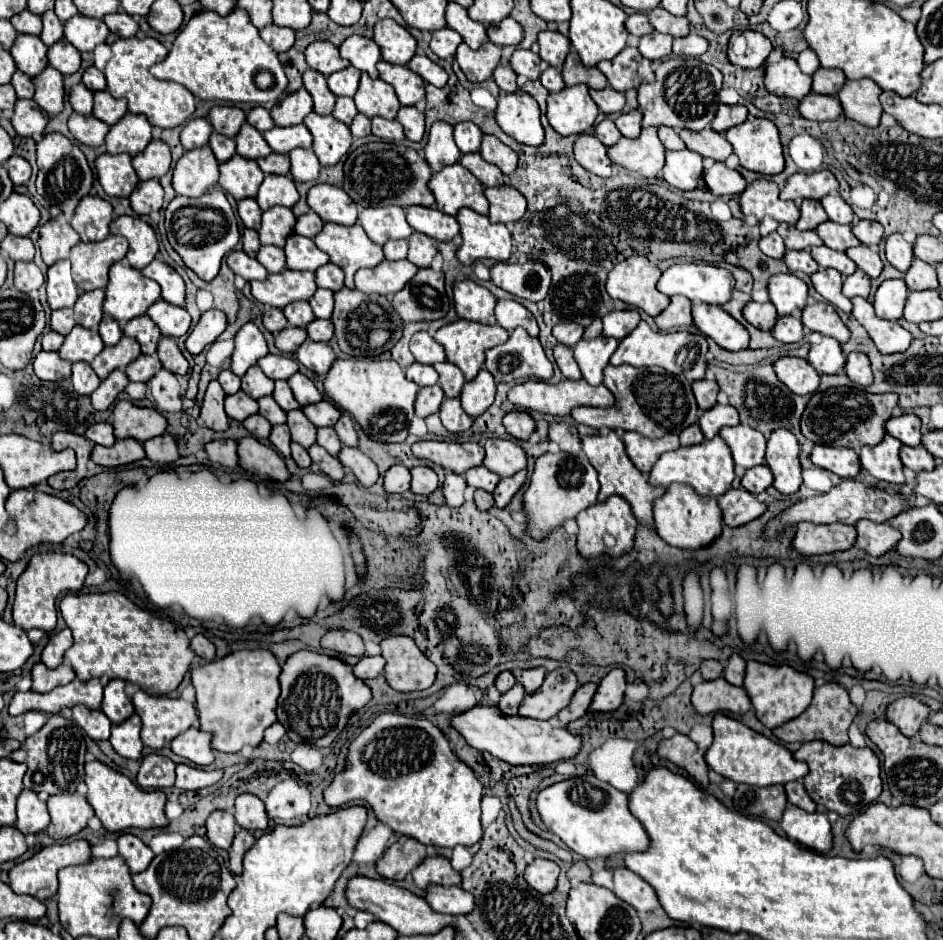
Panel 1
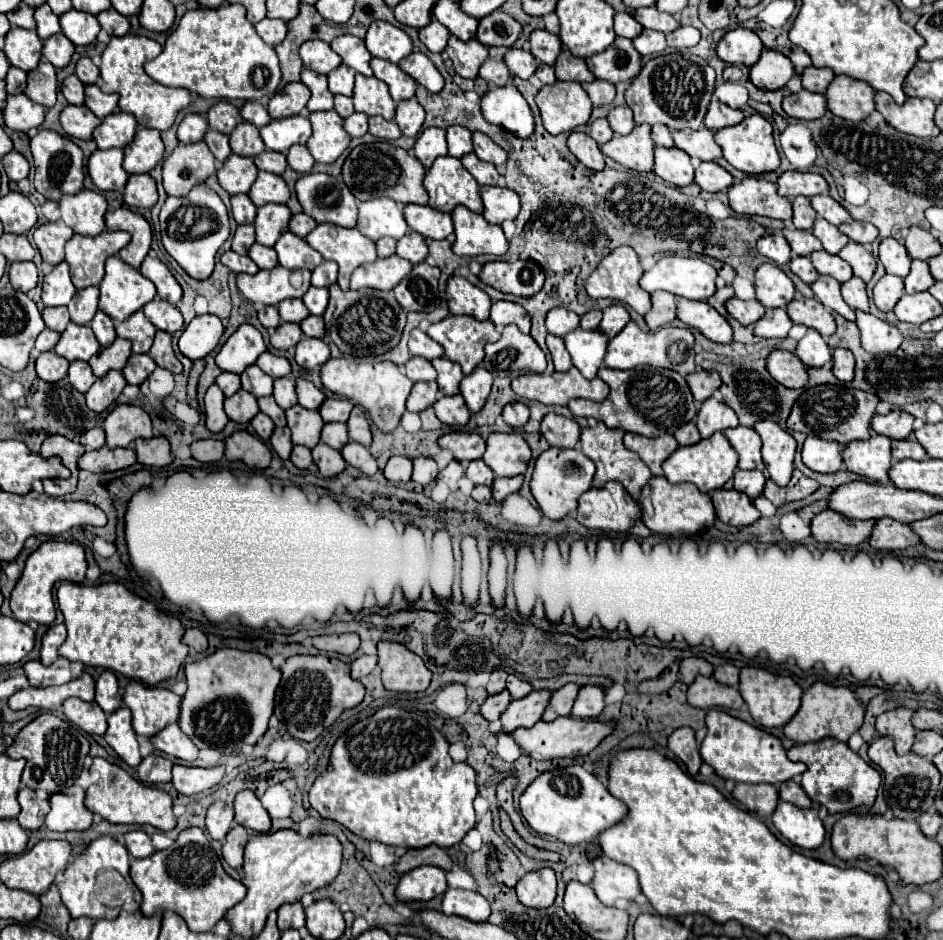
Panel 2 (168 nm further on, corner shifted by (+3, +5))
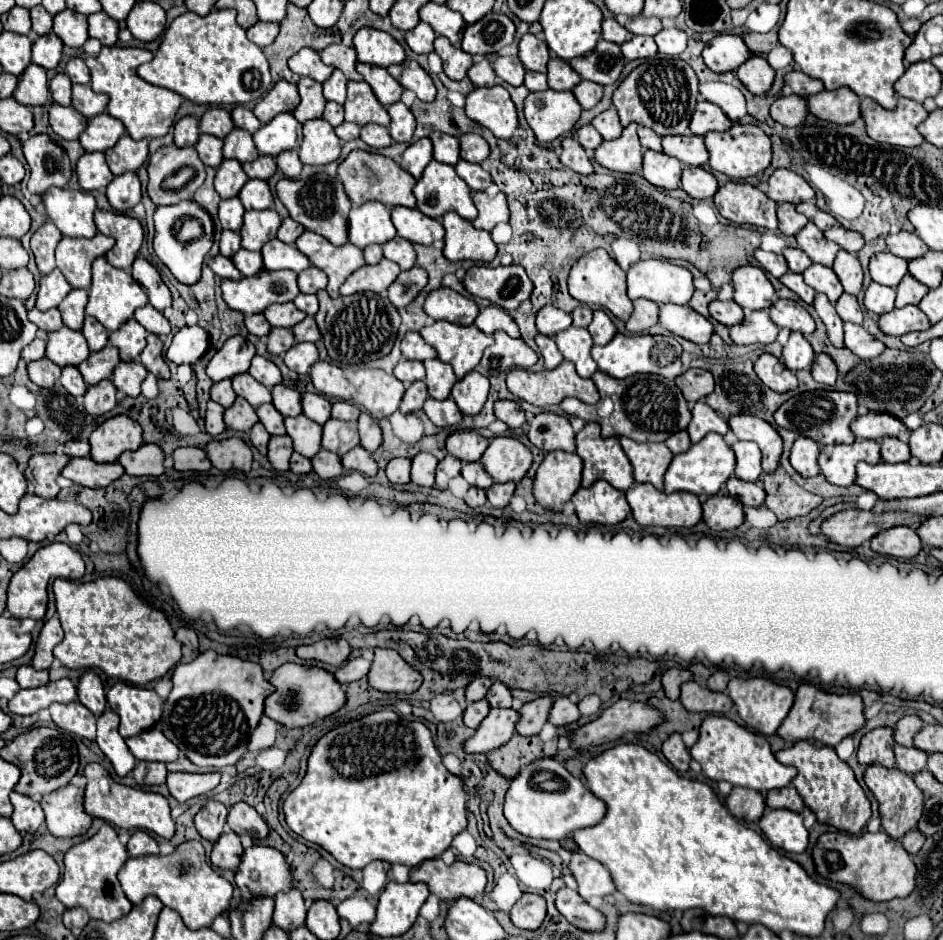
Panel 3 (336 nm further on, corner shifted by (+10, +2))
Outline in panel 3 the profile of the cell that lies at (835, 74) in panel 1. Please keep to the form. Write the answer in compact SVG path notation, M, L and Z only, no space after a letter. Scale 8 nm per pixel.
M790 72L786 74L786 84L792 88L794 94L798 96L812 96L812 94L818 94L820 90L824 90L824 84L820 84L820 80L812 80L812 76L806 76L804 72Z

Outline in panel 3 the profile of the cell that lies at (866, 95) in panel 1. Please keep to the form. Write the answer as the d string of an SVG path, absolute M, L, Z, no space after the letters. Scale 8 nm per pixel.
M838 88L834 92L822 90L808 96L808 110L828 122L852 124L860 118L860 98L850 88Z

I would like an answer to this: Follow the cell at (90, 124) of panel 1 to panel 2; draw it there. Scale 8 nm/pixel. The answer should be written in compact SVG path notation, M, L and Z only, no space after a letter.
M67 105L61 111L61 125L69 137L91 139L95 127L101 123L85 105Z

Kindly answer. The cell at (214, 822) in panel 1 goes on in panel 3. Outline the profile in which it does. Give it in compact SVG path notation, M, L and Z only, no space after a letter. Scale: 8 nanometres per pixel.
M208 802L202 806L202 810L196 814L196 830L202 838L216 842L224 830L228 808L220 802Z

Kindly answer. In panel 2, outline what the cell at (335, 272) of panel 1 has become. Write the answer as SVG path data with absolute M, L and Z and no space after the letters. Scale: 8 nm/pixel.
M323 261L319 267L313 269L311 285L313 287L329 287L337 281L337 265L333 261Z

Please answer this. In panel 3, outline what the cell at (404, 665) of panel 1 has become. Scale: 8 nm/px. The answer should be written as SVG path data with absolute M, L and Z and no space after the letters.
M376 648L374 662L368 672L368 682L372 688L390 694L412 694L420 688L422 676L414 670L398 652Z

